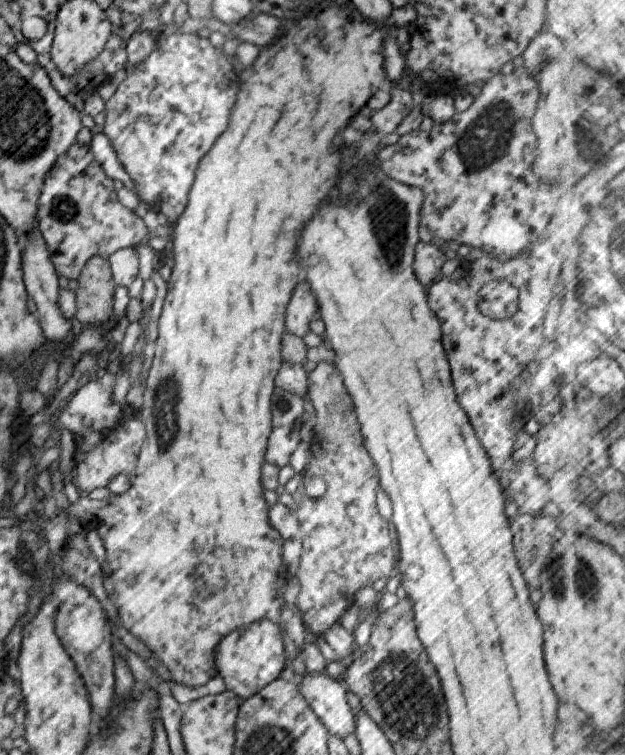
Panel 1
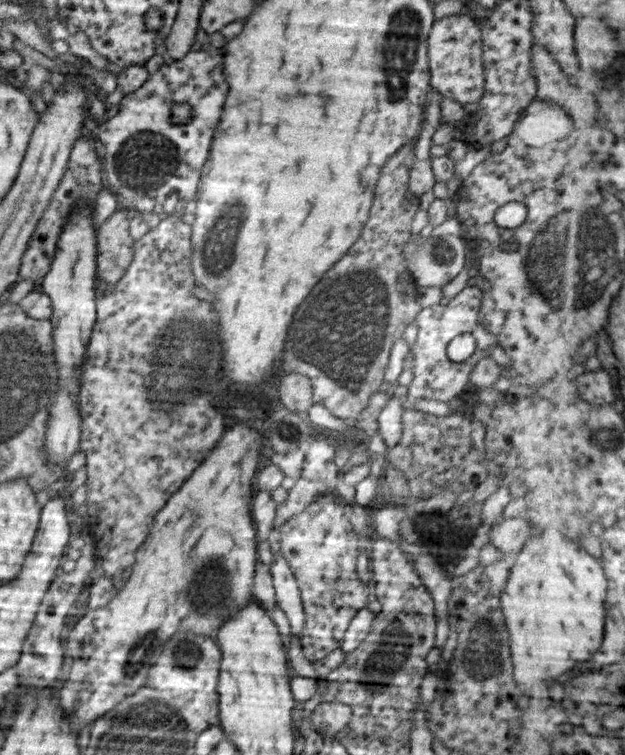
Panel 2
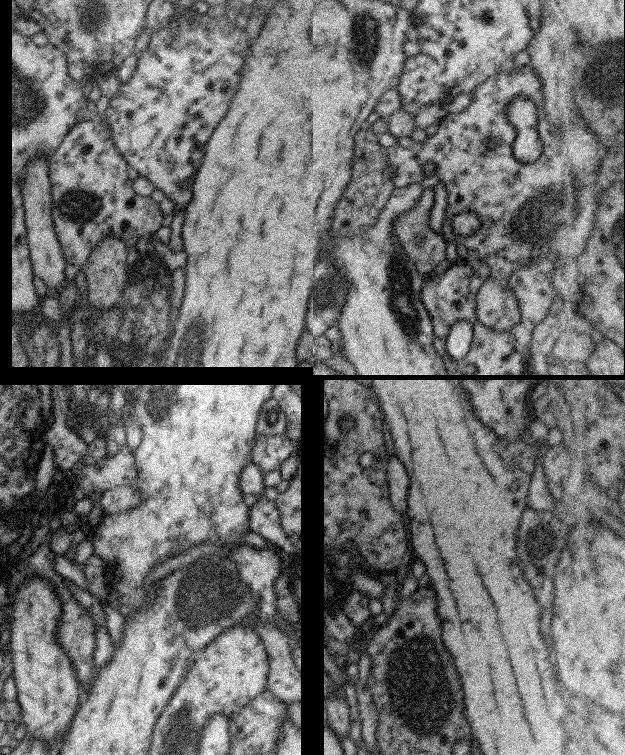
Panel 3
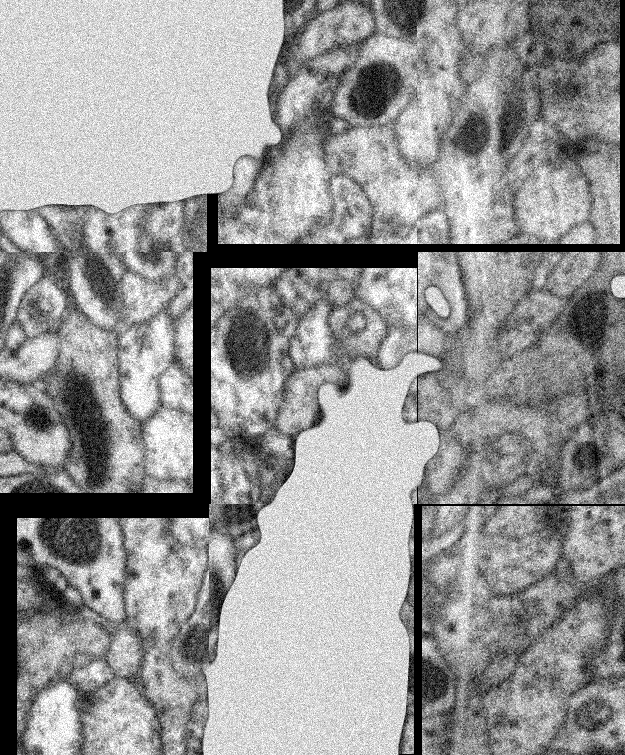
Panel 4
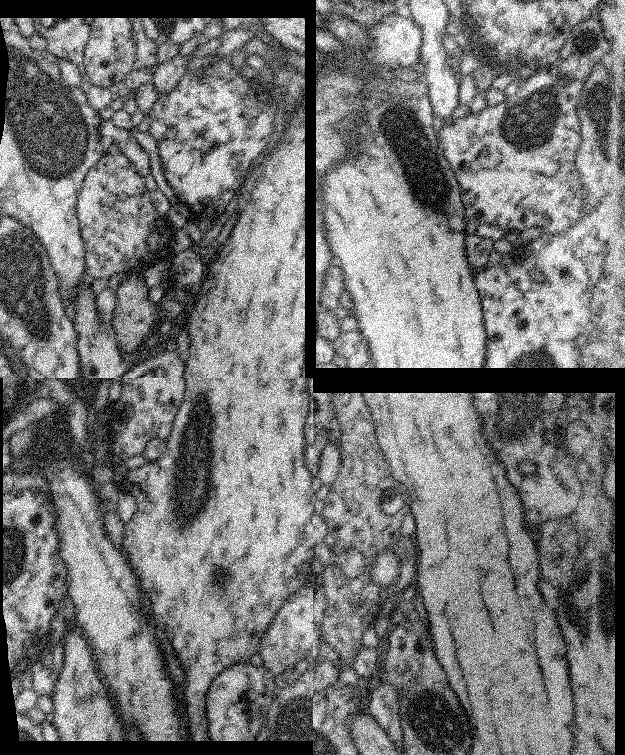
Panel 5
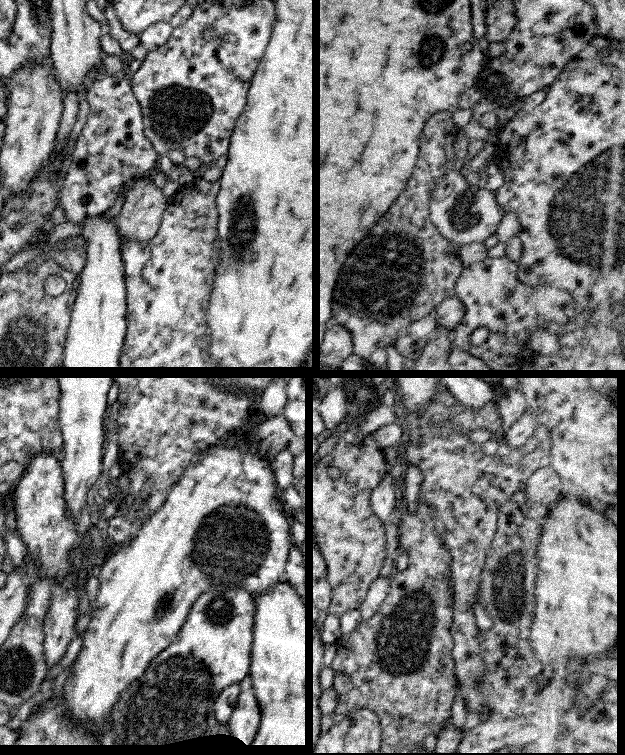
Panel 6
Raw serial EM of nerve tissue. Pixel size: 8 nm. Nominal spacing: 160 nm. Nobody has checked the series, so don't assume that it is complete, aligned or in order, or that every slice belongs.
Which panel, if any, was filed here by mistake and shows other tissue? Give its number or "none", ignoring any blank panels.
4

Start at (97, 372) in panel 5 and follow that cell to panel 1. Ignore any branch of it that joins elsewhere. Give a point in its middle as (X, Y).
(39, 276)

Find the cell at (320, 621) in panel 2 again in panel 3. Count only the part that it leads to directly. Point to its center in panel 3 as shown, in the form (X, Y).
(343, 504)

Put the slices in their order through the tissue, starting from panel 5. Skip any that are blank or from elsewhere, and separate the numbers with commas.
5, 1, 3, 6, 2

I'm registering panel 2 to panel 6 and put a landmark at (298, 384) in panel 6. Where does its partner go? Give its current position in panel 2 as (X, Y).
(272, 434)

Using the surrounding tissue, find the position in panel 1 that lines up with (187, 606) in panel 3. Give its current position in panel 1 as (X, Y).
(199, 599)

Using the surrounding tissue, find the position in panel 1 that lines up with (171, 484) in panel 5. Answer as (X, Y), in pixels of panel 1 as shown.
(132, 509)

